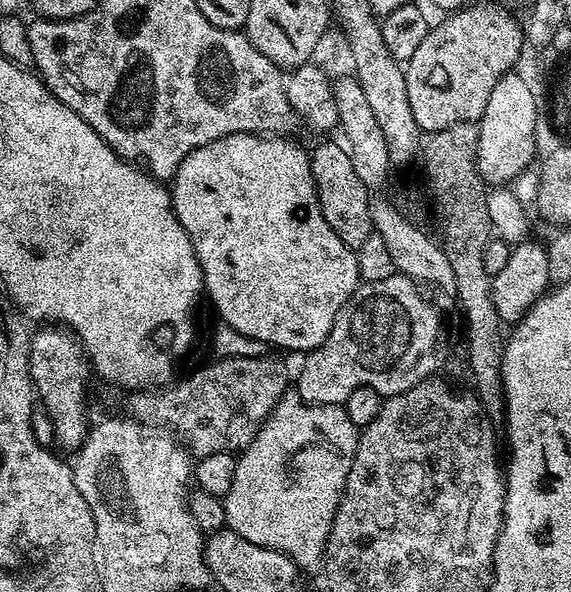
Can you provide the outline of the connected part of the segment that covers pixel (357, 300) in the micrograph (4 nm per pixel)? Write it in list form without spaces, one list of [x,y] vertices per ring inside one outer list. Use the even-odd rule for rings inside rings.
[[[400,273],[377,282],[362,282],[340,308],[326,341],[305,355],[296,385],[299,396],[308,404],[343,405],[360,385],[370,386],[387,398],[435,375],[442,320],[419,291],[416,281]]]

